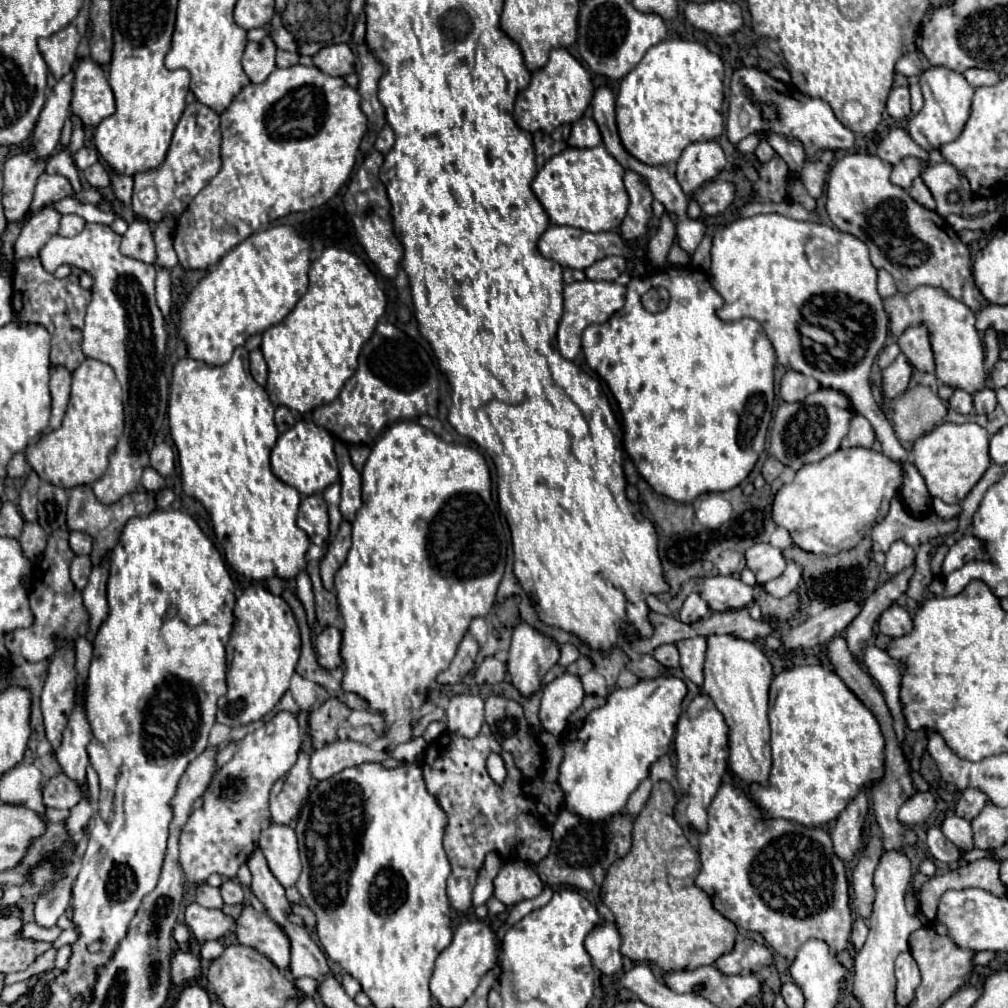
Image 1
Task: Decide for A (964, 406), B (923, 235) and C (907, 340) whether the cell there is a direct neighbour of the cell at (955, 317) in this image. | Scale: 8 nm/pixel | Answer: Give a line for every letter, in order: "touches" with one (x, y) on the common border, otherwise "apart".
A: touches (963, 389)
B: touches (944, 291)
C: touches (928, 339)

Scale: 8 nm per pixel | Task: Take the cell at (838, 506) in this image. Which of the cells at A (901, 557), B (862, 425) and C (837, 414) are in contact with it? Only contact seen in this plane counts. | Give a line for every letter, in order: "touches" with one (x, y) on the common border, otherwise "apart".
A: apart
B: touches (860, 446)
C: touches (818, 460)

